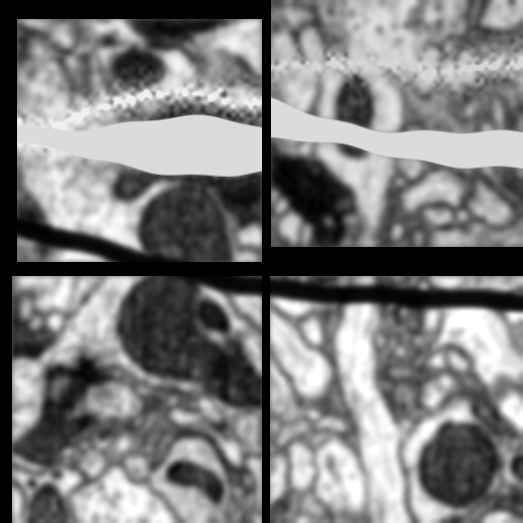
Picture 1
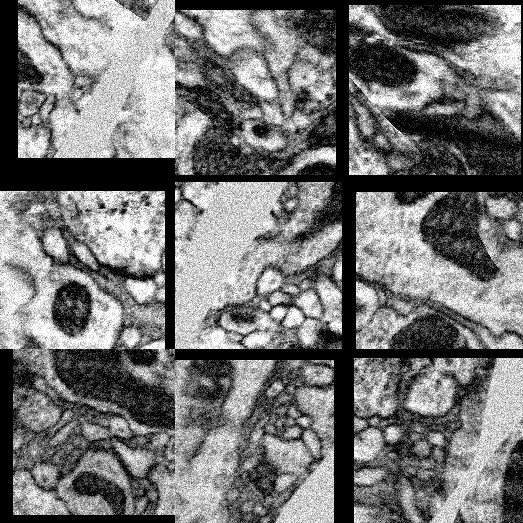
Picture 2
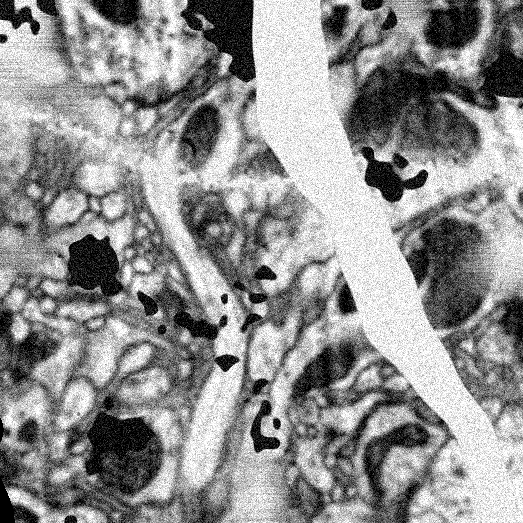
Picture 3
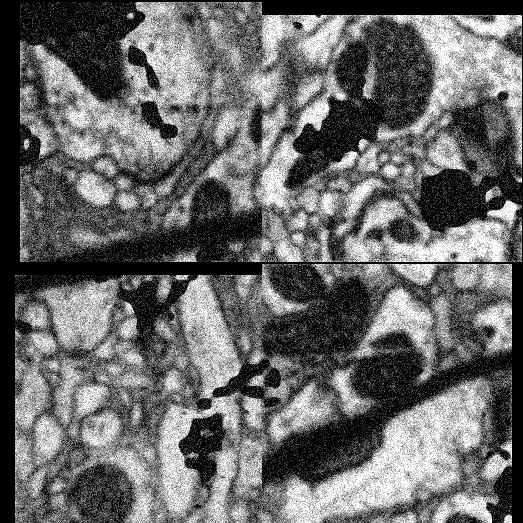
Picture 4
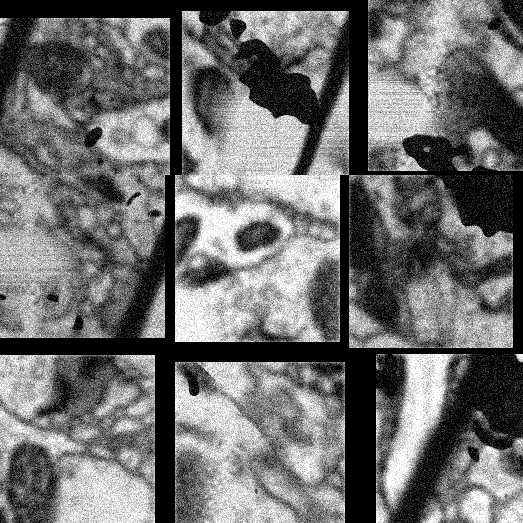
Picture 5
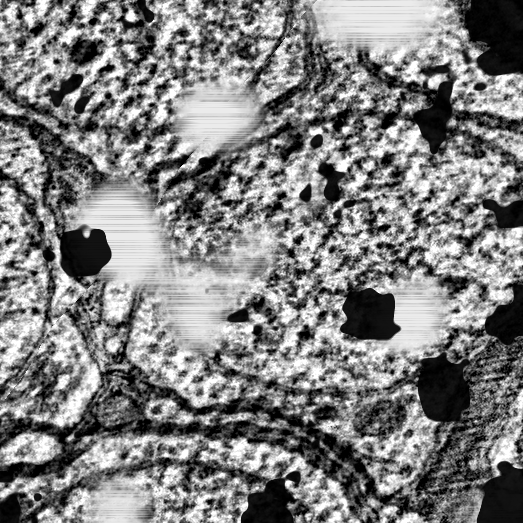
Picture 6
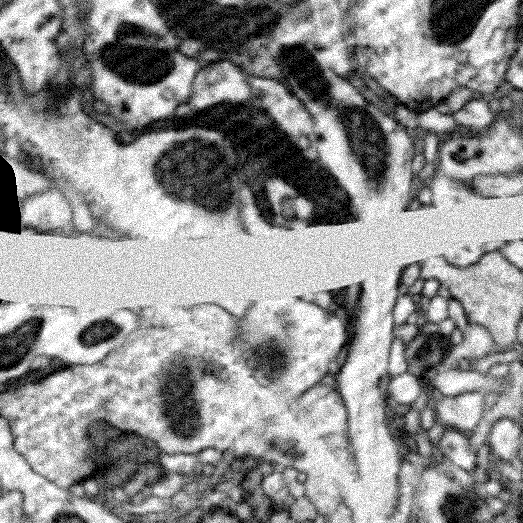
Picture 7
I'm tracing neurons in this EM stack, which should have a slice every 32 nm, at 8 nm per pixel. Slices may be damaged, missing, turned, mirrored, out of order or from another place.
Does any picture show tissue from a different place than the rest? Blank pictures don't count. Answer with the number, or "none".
6

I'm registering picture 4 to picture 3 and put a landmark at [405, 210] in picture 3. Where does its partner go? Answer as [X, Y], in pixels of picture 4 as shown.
[331, 513]

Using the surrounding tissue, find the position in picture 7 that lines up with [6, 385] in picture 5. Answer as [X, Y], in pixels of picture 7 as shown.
[36, 453]

